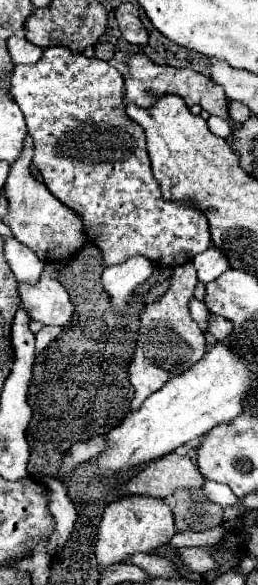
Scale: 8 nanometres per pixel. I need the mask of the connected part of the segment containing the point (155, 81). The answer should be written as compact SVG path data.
M133 55L129 57L127 63L127 73L125 73L125 93L127 97L147 109L153 105L153 101L157 101L161 95L179 95L185 99L185 103L191 105L201 105L209 115L217 115L227 119L227 97L221 91L219 85L215 85L213 81L209 81L209 77L195 73L191 69L177 69L177 67L165 67L165 65L155 65L153 61L149 61L145 55Z

